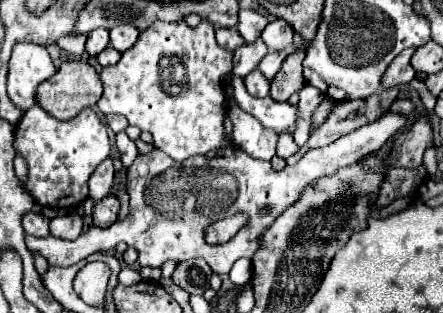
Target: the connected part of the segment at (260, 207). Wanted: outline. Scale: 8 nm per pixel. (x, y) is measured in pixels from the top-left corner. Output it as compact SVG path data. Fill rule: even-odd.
M386 113L384 117L380 117L378 121L374 123L368 123L344 137L340 137L338 141L334 141L332 145L324 147L324 149L312 149L308 151L296 165L286 165L282 171L274 171L270 161L258 161L258 159L252 159L250 155L246 155L242 149L226 149L226 151L220 151L212 157L192 157L190 163L178 163L178 161L172 161L164 151L160 149L152 149L150 153L146 155L138 155L134 165L128 167L128 195L130 195L130 213L126 219L122 221L116 221L112 223L110 227L106 229L90 229L90 231L84 231L78 239L74 241L66 241L66 239L56 239L52 235L48 237L32 237L32 235L26 235L26 247L32 251L32 253L40 253L48 265L52 267L70 267L82 259L86 259L88 255L96 253L96 251L108 251L108 249L114 249L120 241L124 241L128 247L134 247L138 251L138 265L140 267L162 267L166 261L176 261L176 263L182 263L182 261L188 261L188 259L194 259L194 257L202 257L214 273L218 275L224 275L232 269L234 261L240 259L240 257L252 257L256 253L256 247L258 247L258 237L260 233L288 207L292 205L300 191L312 183L314 179L322 177L322 175L330 175L330 173L336 173L340 167L344 165L350 165L358 159L362 159L364 155L372 153L372 151L378 151L390 137L394 137L396 133L400 133L406 125L406 117L398 115L398 113ZM236 211L246 211L250 215L250 225L244 227L244 231L238 231L236 237L230 241L230 243L224 243L224 245L208 245L204 241L204 227L208 227L210 223L218 221L218 219L224 219L226 215L234 215Z

